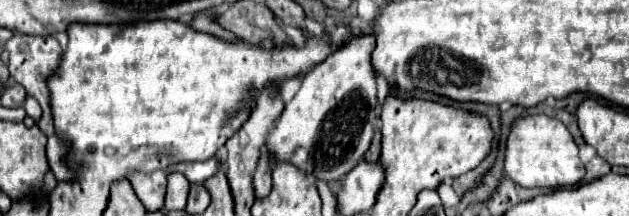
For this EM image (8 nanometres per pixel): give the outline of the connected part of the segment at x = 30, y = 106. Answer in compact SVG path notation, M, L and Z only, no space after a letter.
M26 95L26 99L24 99L24 111L36 121L36 119L40 119L40 115L42 115L42 111L40 111L40 105L36 103L36 99L34 97L30 97L30 95Z

